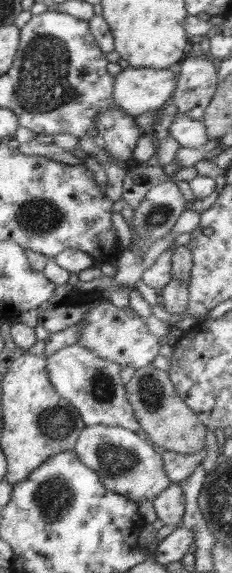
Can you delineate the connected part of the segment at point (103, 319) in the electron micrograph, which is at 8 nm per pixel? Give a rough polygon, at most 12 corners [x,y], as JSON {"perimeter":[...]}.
{"perimeter":[[96,303],[77,345],[120,370],[144,368],[162,347],[129,306]]}

